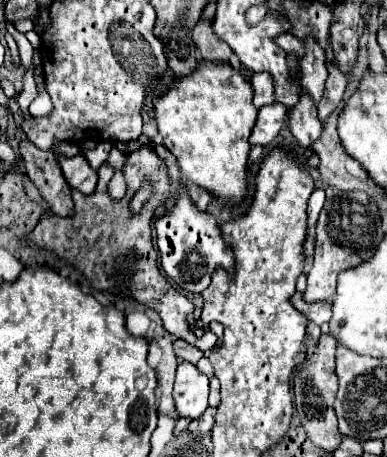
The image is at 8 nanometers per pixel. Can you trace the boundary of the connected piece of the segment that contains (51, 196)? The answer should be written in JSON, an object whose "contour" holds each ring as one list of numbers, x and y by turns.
{"contour":[[28,139,20,141,20,157,24,161,28,179,40,189,42,197,50,203,50,209,58,215,72,213,72,197,70,187,56,161,56,153,72,157,78,151,78,145,72,142,58,143,48,151,40,151]]}

